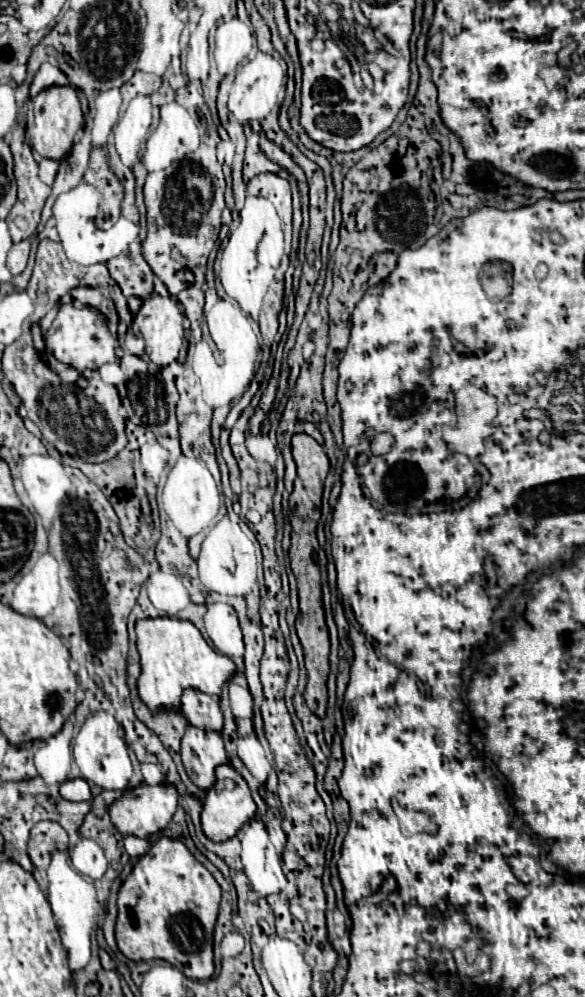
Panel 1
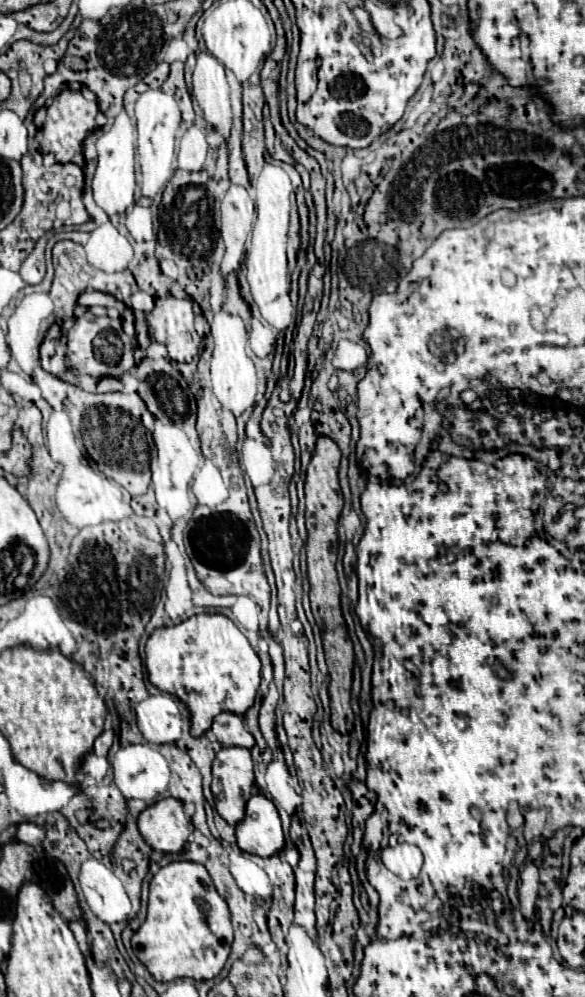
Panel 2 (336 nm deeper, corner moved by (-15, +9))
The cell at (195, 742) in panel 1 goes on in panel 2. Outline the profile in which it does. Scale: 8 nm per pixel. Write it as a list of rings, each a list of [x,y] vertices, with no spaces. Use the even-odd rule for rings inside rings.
[[[221,749],[213,761],[211,785],[217,813],[235,827],[245,817],[245,803],[257,793],[253,761],[247,749]]]

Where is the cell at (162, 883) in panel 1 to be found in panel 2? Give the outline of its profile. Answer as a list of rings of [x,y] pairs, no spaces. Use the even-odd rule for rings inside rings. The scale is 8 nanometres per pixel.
[[[173,861],[167,867],[161,867],[149,885],[147,919],[131,939],[133,953],[155,977],[155,981],[173,981],[173,979],[183,979],[183,977],[189,977],[195,981],[213,979],[221,973],[231,953],[233,929],[231,929],[229,917],[231,917],[229,907],[225,899],[213,887],[213,881],[207,869],[193,861]]]

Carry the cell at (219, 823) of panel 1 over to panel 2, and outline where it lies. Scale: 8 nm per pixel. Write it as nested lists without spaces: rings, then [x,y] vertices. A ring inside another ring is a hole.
[[[253,795],[247,801],[245,817],[235,829],[237,845],[259,857],[273,857],[285,849],[279,813],[265,795]]]

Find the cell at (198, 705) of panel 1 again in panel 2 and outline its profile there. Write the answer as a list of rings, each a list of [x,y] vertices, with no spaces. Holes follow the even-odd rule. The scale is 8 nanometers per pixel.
[[[221,713],[213,721],[213,733],[223,747],[245,747],[251,749],[255,745],[253,735],[245,729],[243,719],[233,713]]]

